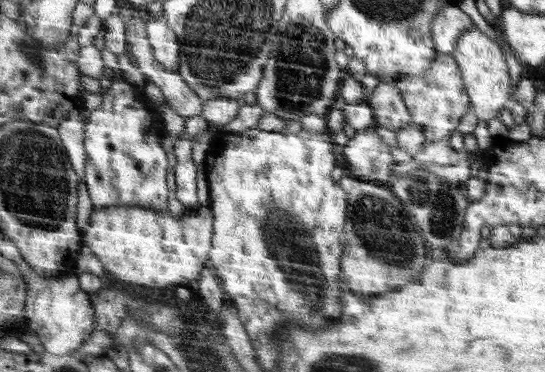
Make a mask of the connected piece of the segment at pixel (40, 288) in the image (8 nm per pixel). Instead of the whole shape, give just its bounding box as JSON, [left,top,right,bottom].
[23,269,97,355]

